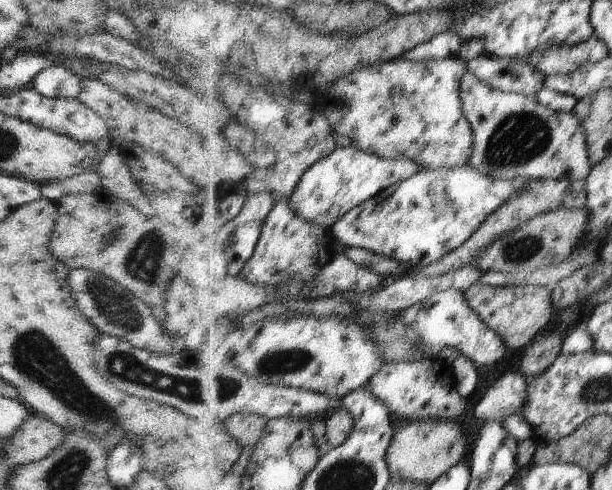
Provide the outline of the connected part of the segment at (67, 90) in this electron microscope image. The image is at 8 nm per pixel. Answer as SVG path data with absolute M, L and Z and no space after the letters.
M56 63L38 72L30 87L49 98L75 98L81 90L81 79L81 73L67 70L63 65Z

